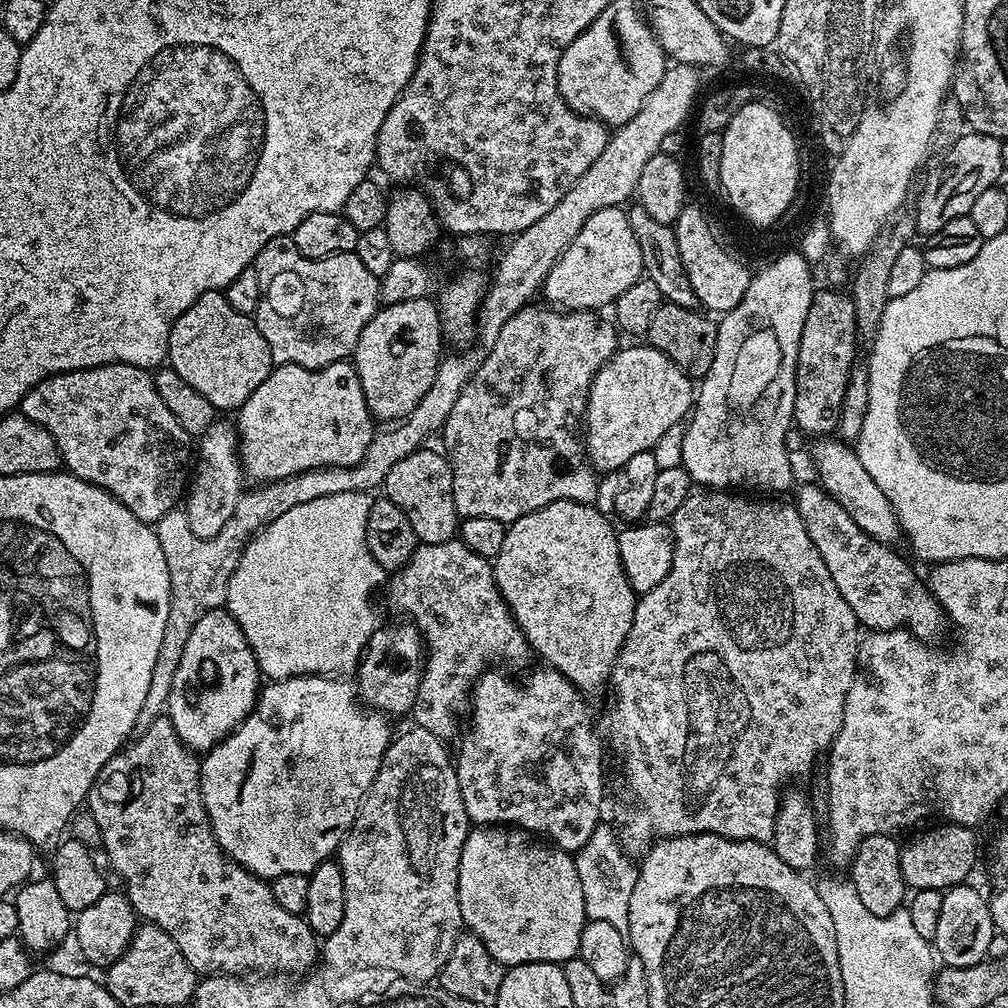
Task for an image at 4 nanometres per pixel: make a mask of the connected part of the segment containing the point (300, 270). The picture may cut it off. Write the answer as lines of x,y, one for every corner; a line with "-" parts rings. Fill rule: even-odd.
291,235
279,236
262,246
254,267
262,285
262,298
254,319
262,338
266,338
266,346
270,346
273,365
325,368
339,360
348,360
355,353
362,330
366,330
366,322
370,322
377,308
381,307
380,277
370,274
355,252
315,260
299,252

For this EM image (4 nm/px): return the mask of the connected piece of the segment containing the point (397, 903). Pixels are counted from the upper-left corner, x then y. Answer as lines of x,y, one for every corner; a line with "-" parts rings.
415,726
409,727
409,732
404,732
395,737
392,743
388,745
386,754
382,758
382,766
380,767
379,774
374,778
374,782
370,786
370,790
366,794
366,798
360,804
360,809
356,815
356,821
352,823
352,829
344,835
344,840
338,849
338,863
342,870
342,882
346,882
346,915
342,918
342,926
338,926
338,930
334,930
334,934
330,934
322,944
322,960
332,960
332,964
344,964
344,960
356,960
356,964
388,964
384,970
388,974
398,974
405,976
408,980
424,980
420,982
432,982
437,979
442,970
442,966
446,966
446,958
450,958
450,950
454,950
454,942
458,942
458,938
462,935
462,923
459,912
459,859
462,856
463,843
466,842
468,833
470,831
470,821
466,814
466,806
462,802
462,790
458,786
458,778
456,777
456,765
450,752
447,752
445,741
439,740
430,730
425,728
418,728

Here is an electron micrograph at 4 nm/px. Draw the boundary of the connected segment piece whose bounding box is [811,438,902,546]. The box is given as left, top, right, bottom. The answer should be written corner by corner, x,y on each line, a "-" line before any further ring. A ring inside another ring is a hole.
816,438
811,442
812,464
816,467
815,479
820,487
834,498
834,502
838,502
838,506
842,506
842,510
846,510
846,514
850,514
850,518
854,518
854,522
858,522
858,526
862,526
862,530
866,530
866,534
870,534
870,538
889,546
895,545
895,540
899,541
902,533
888,493
879,489
878,482
870,478
855,447
839,438

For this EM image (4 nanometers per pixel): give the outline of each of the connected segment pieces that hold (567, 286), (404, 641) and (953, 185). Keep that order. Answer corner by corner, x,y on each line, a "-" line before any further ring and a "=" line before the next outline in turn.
623,207
603,208
589,218
582,230
578,230
578,238
574,238
558,262
554,262
550,274
544,279
542,296
557,310
604,310
600,308
615,305
622,290
634,286
634,282
643,276
642,250
638,250
638,238
634,238
627,211
=
415,623
408,624
388,624
377,627
374,635
370,638
364,655
360,657
360,667
354,673
354,683
356,691
363,703
369,708
374,708
378,712
383,712
389,717
407,717
414,706
414,698
418,698
418,686
420,685
420,673
424,670
426,659
426,649
424,647
424,637
420,635
420,629
=
965,131
965,136
960,136
952,144
952,149
944,156
944,161
933,170
916,200
916,228
923,234
931,234
942,230
946,222
954,222
954,218
962,218
969,215
971,207
977,201
978,196
987,188
997,183
999,176
1005,171
1002,166
1002,143
993,136
987,136
981,132

